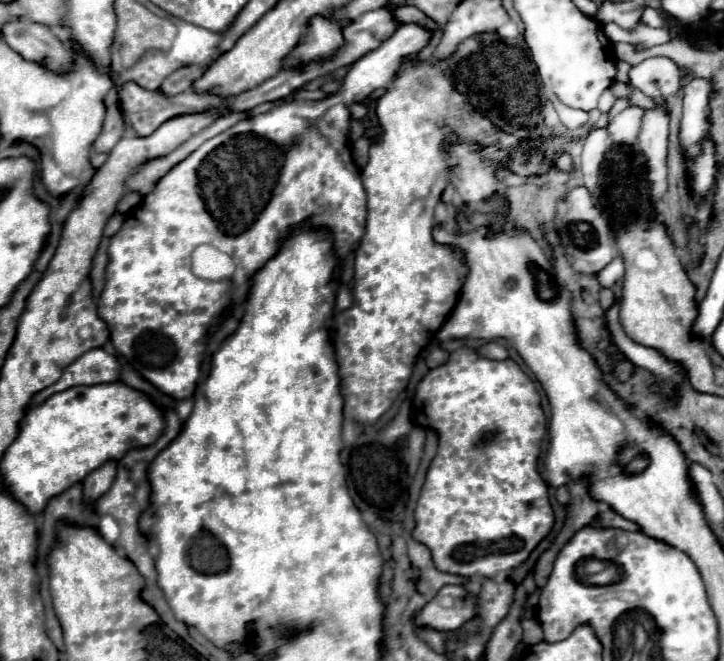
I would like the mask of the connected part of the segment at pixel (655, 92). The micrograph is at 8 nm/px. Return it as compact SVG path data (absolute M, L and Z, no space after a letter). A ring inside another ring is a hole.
M651 57L631 67L629 83L653 99L671 99L681 87L681 75L671 59Z

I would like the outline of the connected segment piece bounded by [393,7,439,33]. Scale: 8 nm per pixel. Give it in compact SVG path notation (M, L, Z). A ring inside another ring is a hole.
M401 7L401 9L393 11L393 19L399 25L407 25L407 23L421 25L423 29L427 29L431 33L435 33L439 29L439 25L431 17L427 17L421 9L417 9L417 7Z

